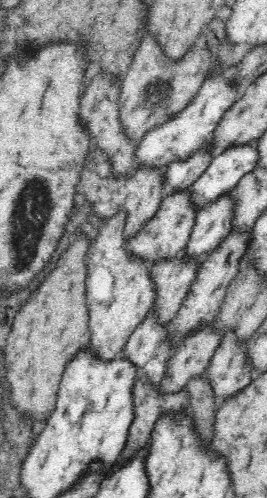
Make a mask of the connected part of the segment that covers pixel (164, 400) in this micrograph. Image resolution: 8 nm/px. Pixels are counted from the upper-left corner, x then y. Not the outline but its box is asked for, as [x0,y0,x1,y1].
[120,373,190,459]

